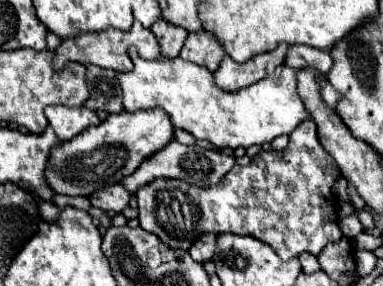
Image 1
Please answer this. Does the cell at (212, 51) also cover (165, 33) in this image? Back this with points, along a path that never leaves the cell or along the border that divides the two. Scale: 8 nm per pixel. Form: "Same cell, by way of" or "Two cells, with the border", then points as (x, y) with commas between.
Two cells, with the border (179, 57), (180, 52), (182, 51), (184, 44), (186, 43), (189, 33)

